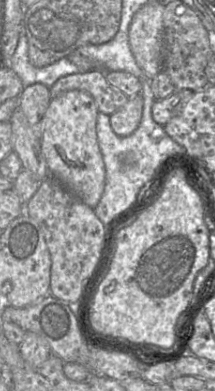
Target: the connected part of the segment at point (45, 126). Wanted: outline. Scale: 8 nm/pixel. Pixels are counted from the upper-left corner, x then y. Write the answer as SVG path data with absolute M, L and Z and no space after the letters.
M69 90L51 99L42 119L40 146L51 175L87 206L94 208L105 188L105 167L97 141L97 105L91 95Z

